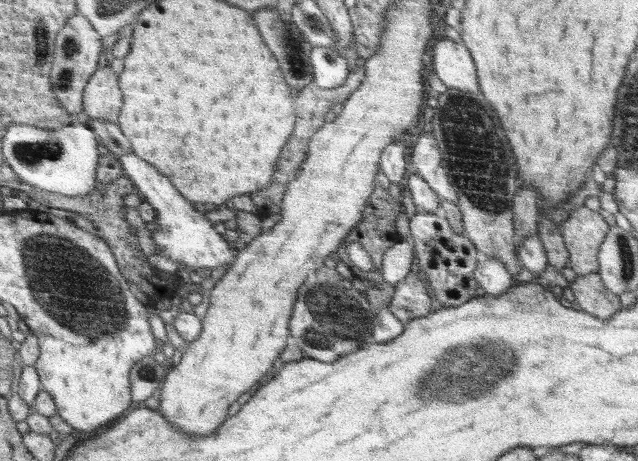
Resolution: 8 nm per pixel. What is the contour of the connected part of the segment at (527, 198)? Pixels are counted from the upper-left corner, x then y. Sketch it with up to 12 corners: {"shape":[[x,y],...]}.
{"shape":[[524,185],[514,199],[517,251],[537,233],[538,204],[534,189]]}

